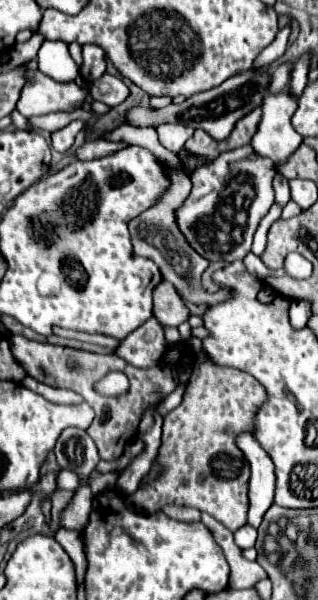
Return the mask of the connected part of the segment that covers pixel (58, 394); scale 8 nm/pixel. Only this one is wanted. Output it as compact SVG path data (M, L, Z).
M25 377L21 383L31 387L31 391L37 391L39 395L43 395L47 401L53 401L53 403L71 403L71 405L75 405L75 403L83 401L83 397L79 393L73 393L69 389L55 389L55 387L49 387L49 385L45 385L37 379L31 379L31 377Z

